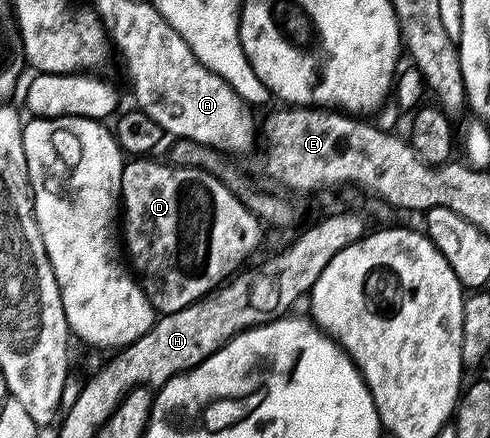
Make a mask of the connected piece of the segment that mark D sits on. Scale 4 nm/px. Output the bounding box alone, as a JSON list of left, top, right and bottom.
[121,158,263,314]

